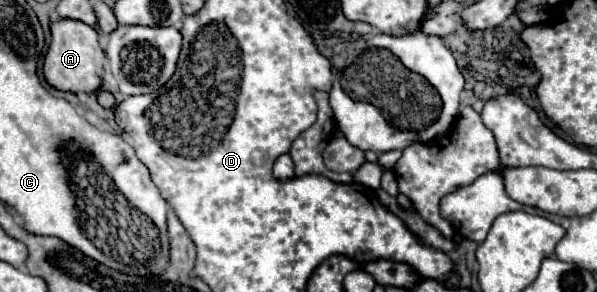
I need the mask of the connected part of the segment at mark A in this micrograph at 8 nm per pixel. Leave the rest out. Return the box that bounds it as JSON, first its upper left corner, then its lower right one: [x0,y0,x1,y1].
[43,19,105,93]

